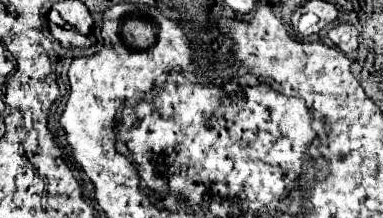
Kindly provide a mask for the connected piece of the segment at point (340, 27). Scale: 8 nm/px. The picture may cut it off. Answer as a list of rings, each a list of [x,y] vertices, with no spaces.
[[[335,24],[327,36],[345,54],[357,50],[357,28],[351,24]]]

